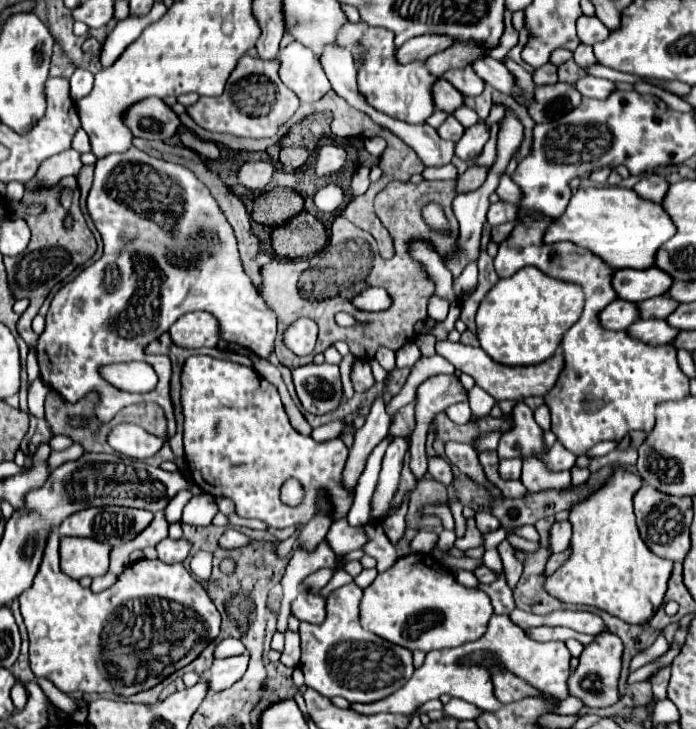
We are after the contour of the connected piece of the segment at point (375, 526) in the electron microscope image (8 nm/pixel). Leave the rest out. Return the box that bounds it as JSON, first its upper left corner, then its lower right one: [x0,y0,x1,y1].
[363,520,397,572]

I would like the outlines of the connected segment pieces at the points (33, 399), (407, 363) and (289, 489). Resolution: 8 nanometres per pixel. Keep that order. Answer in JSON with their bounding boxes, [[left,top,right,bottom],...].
[[28,377,49,419],[397,342,421,368],[281,478,305,508]]

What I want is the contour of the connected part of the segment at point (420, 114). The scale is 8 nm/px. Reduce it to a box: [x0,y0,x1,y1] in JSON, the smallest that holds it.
[357,28,437,124]

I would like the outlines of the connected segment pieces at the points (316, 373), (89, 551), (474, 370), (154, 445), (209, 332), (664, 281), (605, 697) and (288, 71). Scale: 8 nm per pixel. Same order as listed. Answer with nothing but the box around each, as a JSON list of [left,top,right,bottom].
[[293,364,343,414],[61,538,111,578],[437,340,565,400],[109,424,163,460],[169,312,219,348],[613,266,673,302],[567,632,623,708],[277,42,331,102]]

